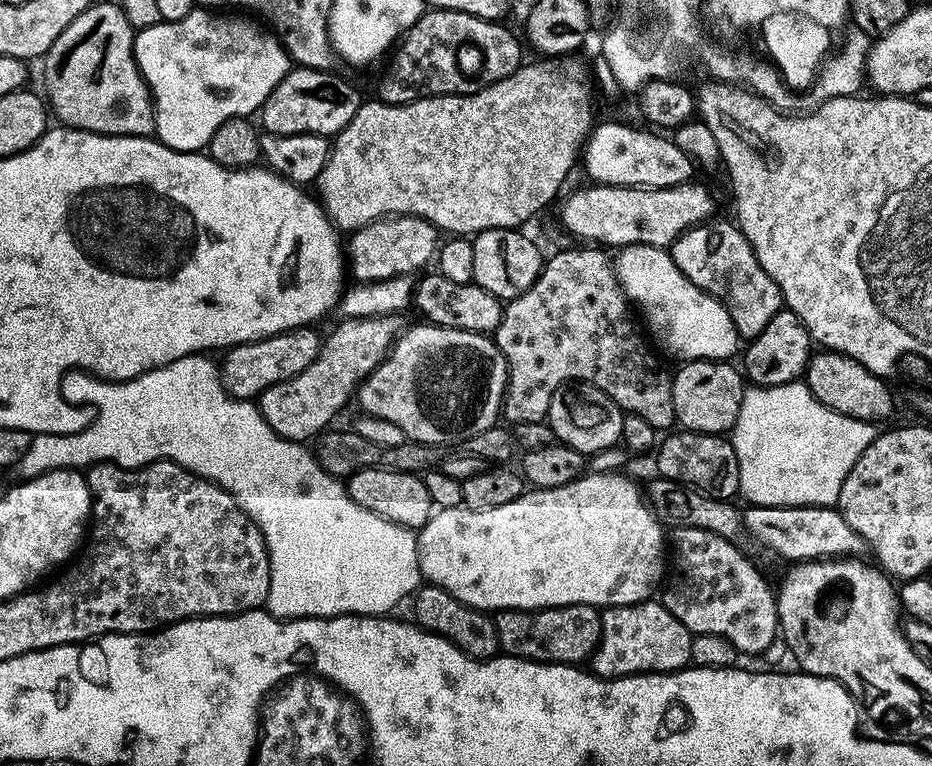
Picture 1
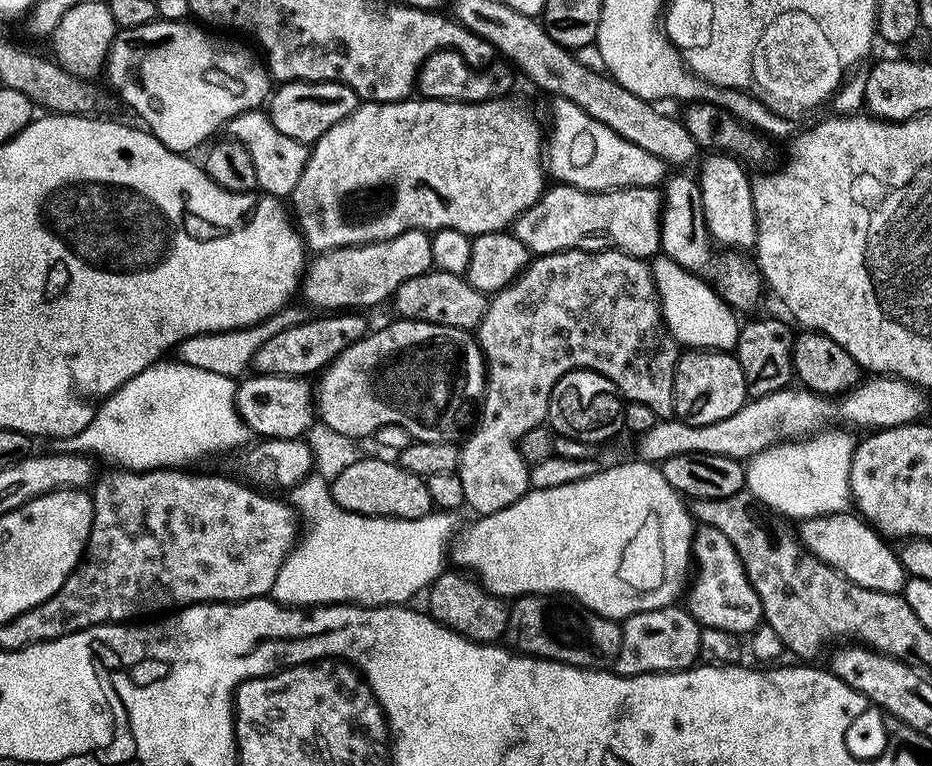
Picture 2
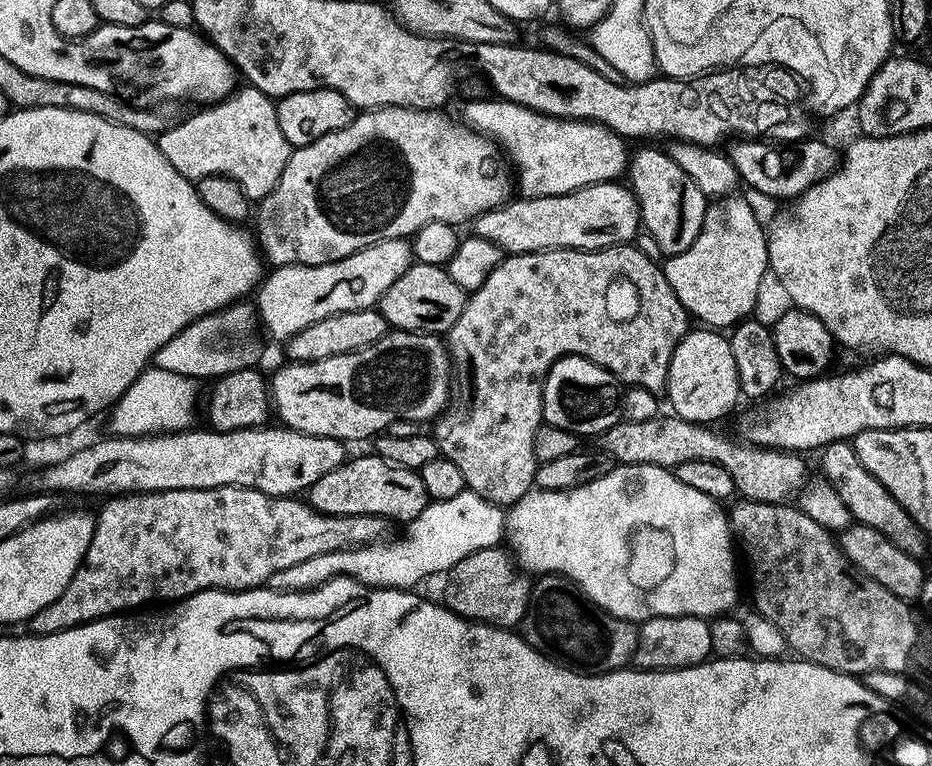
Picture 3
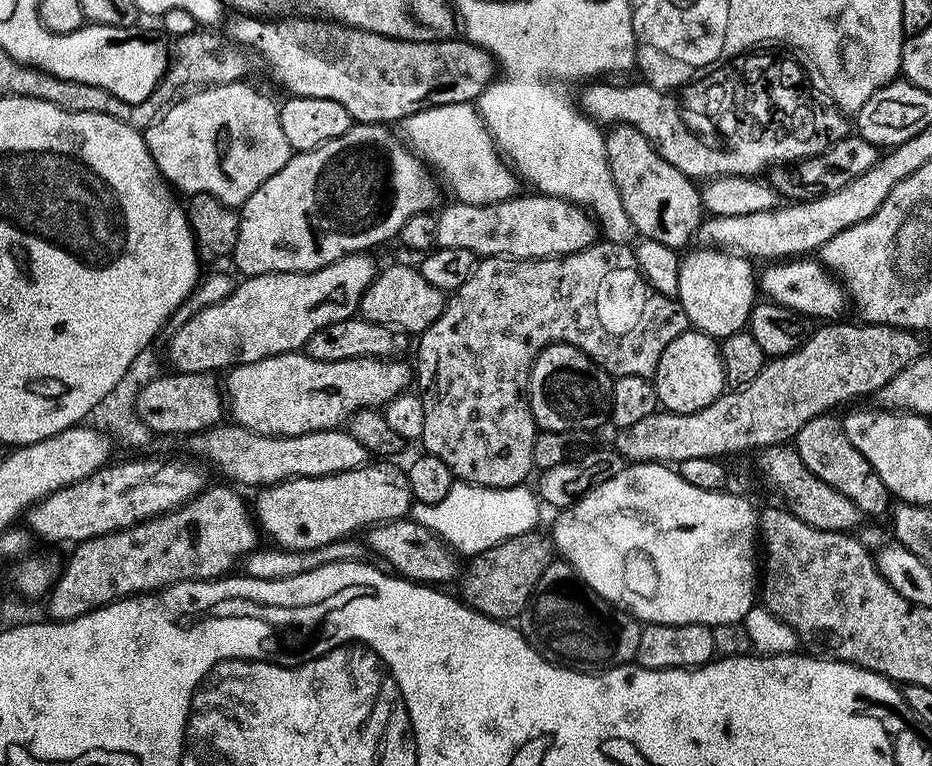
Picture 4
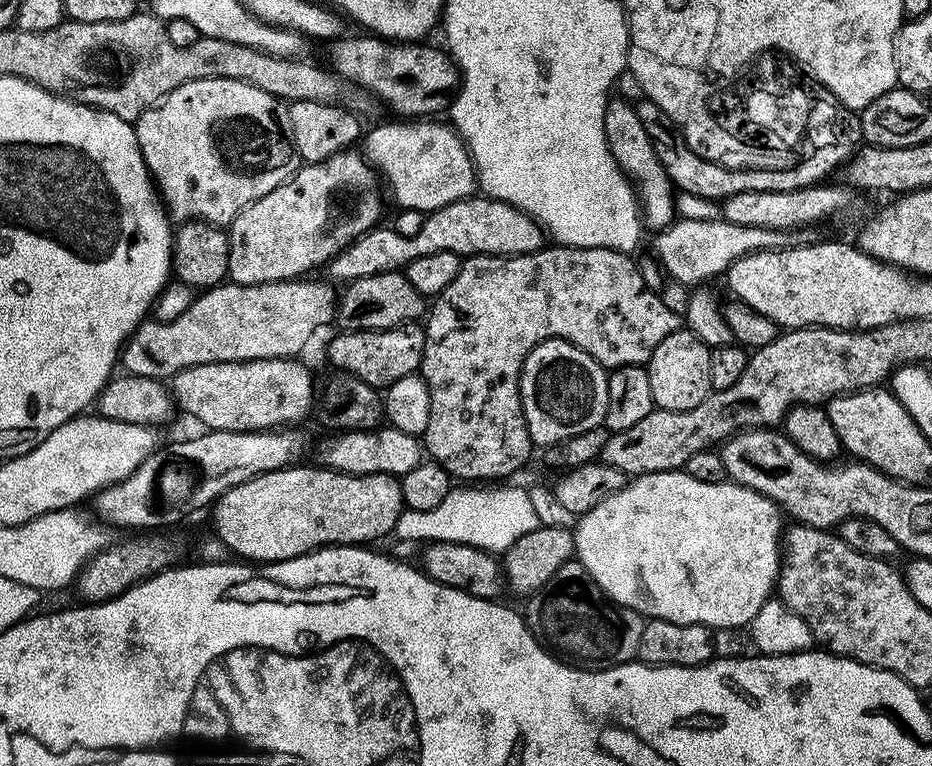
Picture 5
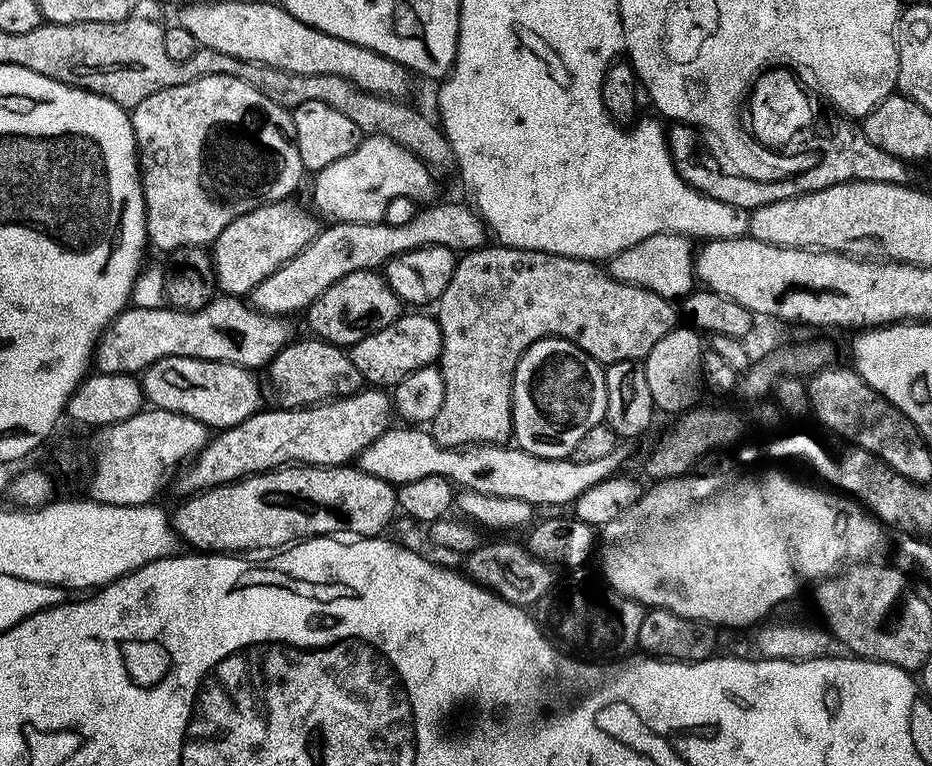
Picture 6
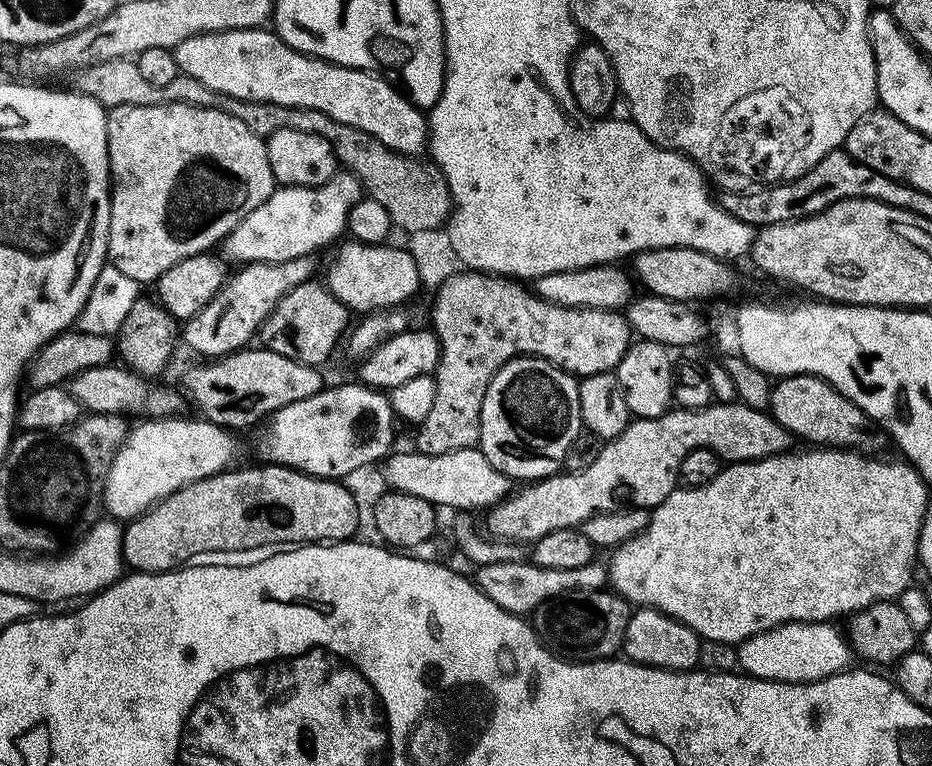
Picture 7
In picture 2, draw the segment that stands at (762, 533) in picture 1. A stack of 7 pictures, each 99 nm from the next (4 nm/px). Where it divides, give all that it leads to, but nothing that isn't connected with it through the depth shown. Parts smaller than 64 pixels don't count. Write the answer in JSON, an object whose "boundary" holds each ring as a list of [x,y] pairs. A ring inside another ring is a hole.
{"boundary":[[[855,511],[812,516],[801,519],[798,526],[798,539],[805,550],[830,565],[835,572],[841,572],[851,584],[886,594],[903,593],[906,573],[897,549],[891,548],[888,545],[891,543]]]}

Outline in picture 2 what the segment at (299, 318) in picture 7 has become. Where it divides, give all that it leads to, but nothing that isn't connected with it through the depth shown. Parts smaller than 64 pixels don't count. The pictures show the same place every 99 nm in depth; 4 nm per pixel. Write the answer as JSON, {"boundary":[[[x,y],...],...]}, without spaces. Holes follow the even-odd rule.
{"boundary":[[[429,270],[418,274],[418,278],[410,278],[410,282],[402,282],[394,294],[395,300],[396,308],[400,311],[397,313],[405,320],[425,320],[457,330],[475,329],[488,308],[485,293],[479,292],[464,276],[446,274],[439,270]]]}

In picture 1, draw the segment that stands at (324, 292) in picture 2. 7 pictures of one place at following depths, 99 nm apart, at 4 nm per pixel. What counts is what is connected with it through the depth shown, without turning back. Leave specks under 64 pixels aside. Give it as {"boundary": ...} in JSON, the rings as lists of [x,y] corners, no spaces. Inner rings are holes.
{"boundary":[[[390,216],[375,220],[365,228],[355,229],[351,236],[352,241],[346,244],[346,256],[350,261],[351,275],[353,272],[360,282],[416,274],[438,252],[438,229],[429,220],[419,220],[416,216]]]}

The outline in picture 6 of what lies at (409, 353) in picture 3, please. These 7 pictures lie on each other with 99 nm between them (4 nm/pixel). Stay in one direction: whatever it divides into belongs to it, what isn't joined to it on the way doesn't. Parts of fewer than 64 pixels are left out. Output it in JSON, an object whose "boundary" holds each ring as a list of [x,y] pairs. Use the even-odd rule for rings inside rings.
{"boundary":[[[167,356],[142,373],[145,401],[151,407],[177,412],[202,422],[209,430],[223,430],[241,424],[261,411],[260,384],[255,371],[241,364],[227,364],[217,360]]]}

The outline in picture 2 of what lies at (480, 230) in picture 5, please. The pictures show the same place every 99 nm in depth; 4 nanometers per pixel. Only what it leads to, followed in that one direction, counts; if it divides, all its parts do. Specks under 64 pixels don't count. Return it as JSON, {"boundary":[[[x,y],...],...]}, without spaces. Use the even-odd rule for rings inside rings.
{"boundary":[[[568,184],[549,187],[525,212],[514,221],[510,231],[528,247],[529,253],[545,256],[555,252],[568,252],[577,248],[583,252],[615,250],[631,256],[652,258],[661,251],[660,214],[662,196],[656,188],[616,188],[612,192],[587,192],[581,188],[571,188]]]}

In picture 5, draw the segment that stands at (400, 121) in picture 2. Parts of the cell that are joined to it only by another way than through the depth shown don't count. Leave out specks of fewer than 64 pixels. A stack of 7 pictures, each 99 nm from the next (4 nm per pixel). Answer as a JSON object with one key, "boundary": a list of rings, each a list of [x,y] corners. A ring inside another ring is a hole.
{"boundary":[[[359,151],[336,152],[317,164],[304,164],[289,175],[270,194],[246,206],[232,219],[227,279],[233,284],[254,286],[274,280],[295,280],[311,268],[327,265],[347,244],[377,227],[380,220],[380,188],[376,185],[378,173]]]}

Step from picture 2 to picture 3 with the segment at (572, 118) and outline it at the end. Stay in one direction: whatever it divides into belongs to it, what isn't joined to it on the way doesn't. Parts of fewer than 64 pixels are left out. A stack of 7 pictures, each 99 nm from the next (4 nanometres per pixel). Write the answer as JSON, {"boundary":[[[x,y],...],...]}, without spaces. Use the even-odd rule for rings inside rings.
{"boundary":[[[493,98],[493,100],[472,100],[464,108],[463,123],[470,128],[475,128],[477,132],[491,138],[501,149],[508,151],[508,156],[512,159],[512,164],[516,167],[516,176],[514,172],[514,184],[520,187],[519,195],[527,198],[537,196],[538,198],[546,198],[547,196],[561,196],[567,192],[575,192],[577,188],[585,188],[591,184],[603,184],[605,182],[616,182],[627,173],[630,163],[630,148],[626,143],[625,137],[611,132],[609,128],[603,128],[600,124],[591,124],[589,120],[559,120],[556,116],[548,116],[544,112],[535,112],[533,108],[527,108],[521,104],[515,104],[509,100]]]}

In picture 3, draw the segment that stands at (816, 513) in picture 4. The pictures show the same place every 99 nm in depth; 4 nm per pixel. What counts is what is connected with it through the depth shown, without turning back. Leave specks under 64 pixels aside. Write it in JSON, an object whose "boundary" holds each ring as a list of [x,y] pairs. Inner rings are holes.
{"boundary":[[[661,414],[646,422],[621,420],[600,434],[598,446],[601,451],[610,453],[613,461],[619,464],[662,465],[670,470],[692,460],[712,461],[730,471],[736,492],[743,499],[783,503],[790,498],[788,496],[803,489],[806,466],[801,455],[738,440],[734,442],[714,431],[707,425],[690,423],[675,414]]]}

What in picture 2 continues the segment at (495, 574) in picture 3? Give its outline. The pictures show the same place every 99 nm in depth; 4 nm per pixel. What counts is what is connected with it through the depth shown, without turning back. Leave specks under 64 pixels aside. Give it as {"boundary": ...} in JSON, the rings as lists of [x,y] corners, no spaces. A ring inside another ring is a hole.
{"boundary":[[[464,570],[448,571],[441,571],[436,581],[426,589],[428,615],[468,640],[476,640],[480,644],[496,644],[503,641],[508,630],[509,605],[501,597],[488,591],[475,575]]]}

